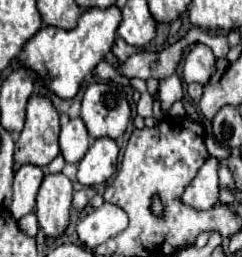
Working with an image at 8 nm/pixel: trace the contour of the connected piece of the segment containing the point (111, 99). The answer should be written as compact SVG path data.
M91 84L83 94L81 120L93 138L121 138L131 120L131 108L121 86Z

